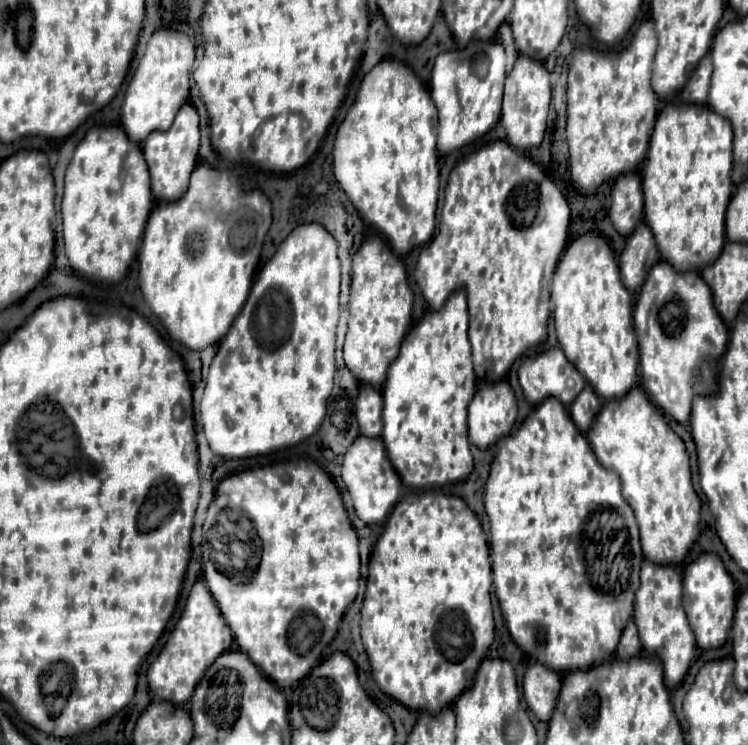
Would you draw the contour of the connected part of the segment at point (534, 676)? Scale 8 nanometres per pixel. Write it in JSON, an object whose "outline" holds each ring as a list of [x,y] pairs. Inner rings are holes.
{"outline":[[[532,662],[524,674],[524,700],[534,712],[534,716],[542,722],[550,720],[554,712],[554,702],[558,698],[558,690],[562,686],[562,678],[540,662]]]}

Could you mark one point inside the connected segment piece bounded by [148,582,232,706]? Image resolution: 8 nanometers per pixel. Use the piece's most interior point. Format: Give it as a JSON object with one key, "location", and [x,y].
{"location":[201,635]}

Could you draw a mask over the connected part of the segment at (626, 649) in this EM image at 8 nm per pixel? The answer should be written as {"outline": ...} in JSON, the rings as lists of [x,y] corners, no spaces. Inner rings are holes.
{"outline":[[[630,620],[622,638],[620,638],[620,644],[618,644],[618,650],[616,650],[616,656],[618,658],[634,658],[642,652],[642,646],[640,646],[640,638],[638,638],[638,630],[636,630],[636,624]]]}

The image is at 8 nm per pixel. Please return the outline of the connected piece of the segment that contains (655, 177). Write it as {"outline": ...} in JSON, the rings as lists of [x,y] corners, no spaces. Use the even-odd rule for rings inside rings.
{"outline":[[[666,104],[658,114],[644,162],[644,216],[658,242],[658,252],[674,270],[702,270],[718,258],[726,242],[724,216],[732,198],[732,128],[728,120],[712,114],[708,106]]]}

